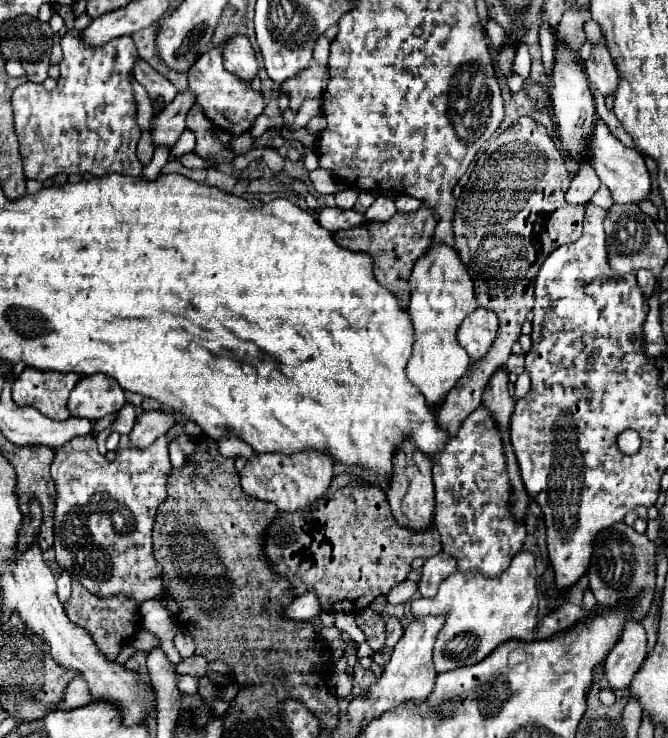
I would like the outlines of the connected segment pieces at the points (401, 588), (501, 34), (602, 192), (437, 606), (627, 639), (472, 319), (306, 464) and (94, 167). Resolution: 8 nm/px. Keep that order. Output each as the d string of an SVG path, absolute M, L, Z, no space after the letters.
M402 581L400 585L396 585L396 589L392 589L392 593L388 593L388 603L390 605L406 603L410 597L414 597L416 591L418 591L418 585L414 581Z
M487 17L483 26L486 29L488 36L491 38L494 48L502 47L508 40L507 33L505 35L504 29L491 18Z
M600 185L598 191L592 195L592 203L598 205L598 207L602 207L602 209L610 209L614 205L612 195L610 195L610 189L606 185Z
M520 551L514 555L510 567L498 577L484 577L476 571L456 571L440 585L434 599L420 597L412 601L411 611L414 617L448 613L446 625L440 631L434 647L434 667L438 673L474 665L510 639L534 641L534 629L538 623L534 555L530 551Z
M628 619L620 639L606 657L606 677L614 691L630 687L636 671L646 659L646 631L642 623Z
M478 307L458 327L458 343L468 351L472 361L488 353L498 333L498 317L494 311Z
M306 449L304 453L294 455L254 453L240 471L240 485L246 495L260 501L270 501L280 511L304 511L326 493L332 477L334 477L332 457L328 453L318 453L316 449Z
M68 29L60 37L60 47L62 47L62 61L60 61L58 87L46 91L44 87L32 87L32 83L28 81L16 87L12 95L14 125L20 143L24 175L36 181L46 181L58 173L134 175L134 151L140 139L140 127L136 123L136 101L130 85L130 75L138 61L138 51L134 47L132 37L124 35L116 37L114 41L108 41L106 45L90 47L84 45L82 31Z

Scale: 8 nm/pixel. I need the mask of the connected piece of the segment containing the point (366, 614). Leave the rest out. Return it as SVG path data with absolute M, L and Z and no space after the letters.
M368 607L360 613L356 613L354 619L356 619L358 627L364 631L370 649L380 651L386 645L386 627L384 627L384 621L382 621L380 613L376 613Z

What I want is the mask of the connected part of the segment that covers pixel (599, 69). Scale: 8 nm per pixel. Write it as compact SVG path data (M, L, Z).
M598 41L596 45L592 45L592 55L584 63L584 67L586 67L586 75L592 83L592 87L598 89L602 95L616 89L618 71L616 71L614 59L612 59L608 47L604 45L604 41Z

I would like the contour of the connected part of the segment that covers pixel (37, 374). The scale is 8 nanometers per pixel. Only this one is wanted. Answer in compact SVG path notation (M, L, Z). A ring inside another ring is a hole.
M26 367L14 381L12 399L16 405L38 407L38 411L50 419L66 421L70 417L68 395L78 379L78 373L52 373Z

